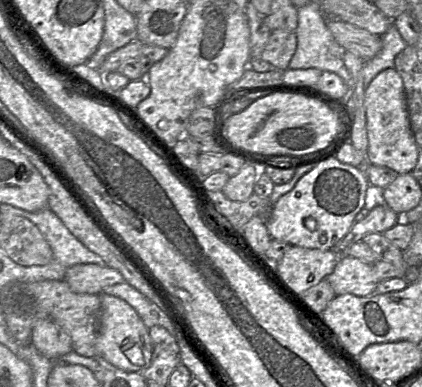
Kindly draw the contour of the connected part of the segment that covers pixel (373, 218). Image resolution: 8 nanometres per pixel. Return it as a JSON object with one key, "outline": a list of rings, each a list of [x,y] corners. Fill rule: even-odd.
{"outline":[[[379,204],[371,209],[368,215],[354,223],[348,233],[333,248],[342,255],[342,251],[351,244],[360,241],[369,233],[383,233],[397,223],[398,214],[387,204]]]}

